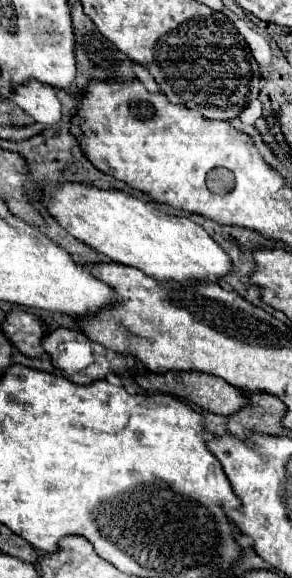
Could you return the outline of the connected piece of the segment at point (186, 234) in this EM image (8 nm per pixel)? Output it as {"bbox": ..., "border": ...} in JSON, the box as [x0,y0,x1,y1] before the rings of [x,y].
{"bbox":[42,184,234,282],"border":[[[58,184],[46,186],[42,200],[68,234],[118,264],[142,270],[156,282],[218,282],[234,270],[226,250],[202,226],[184,216],[164,214],[160,208],[120,190]]]}

